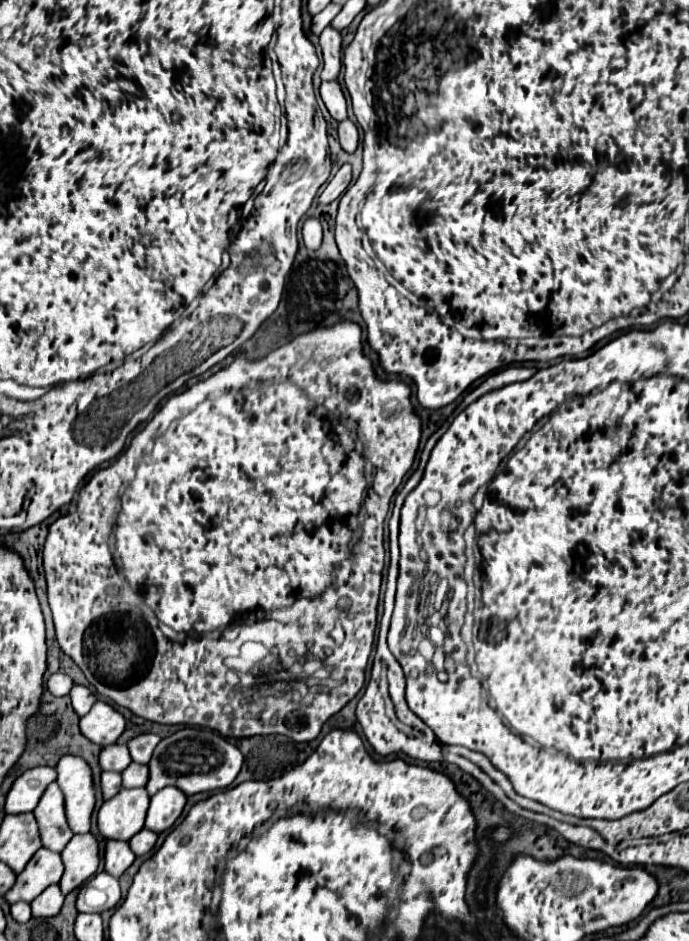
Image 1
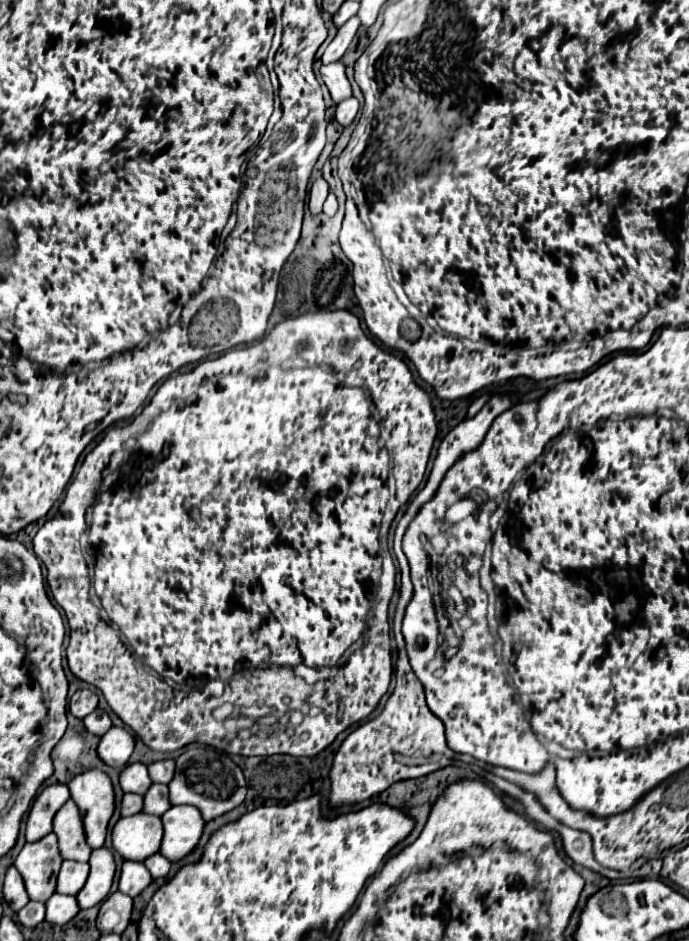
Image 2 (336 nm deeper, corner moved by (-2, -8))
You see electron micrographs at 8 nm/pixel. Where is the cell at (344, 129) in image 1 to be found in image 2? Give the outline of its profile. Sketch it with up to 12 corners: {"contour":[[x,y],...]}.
{"contour":[[346,98],[336,106],[336,120],[352,124],[358,114],[358,100]]}

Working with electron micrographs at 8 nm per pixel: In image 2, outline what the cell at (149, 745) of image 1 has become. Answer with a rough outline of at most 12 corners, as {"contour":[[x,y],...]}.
{"contour":[[174,760],[148,766],[152,782],[170,784],[176,768]]}

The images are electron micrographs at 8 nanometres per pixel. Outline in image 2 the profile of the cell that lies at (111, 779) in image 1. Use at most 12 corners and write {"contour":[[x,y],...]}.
{"contour":[[124,794],[122,816],[142,812],[142,796]]}

